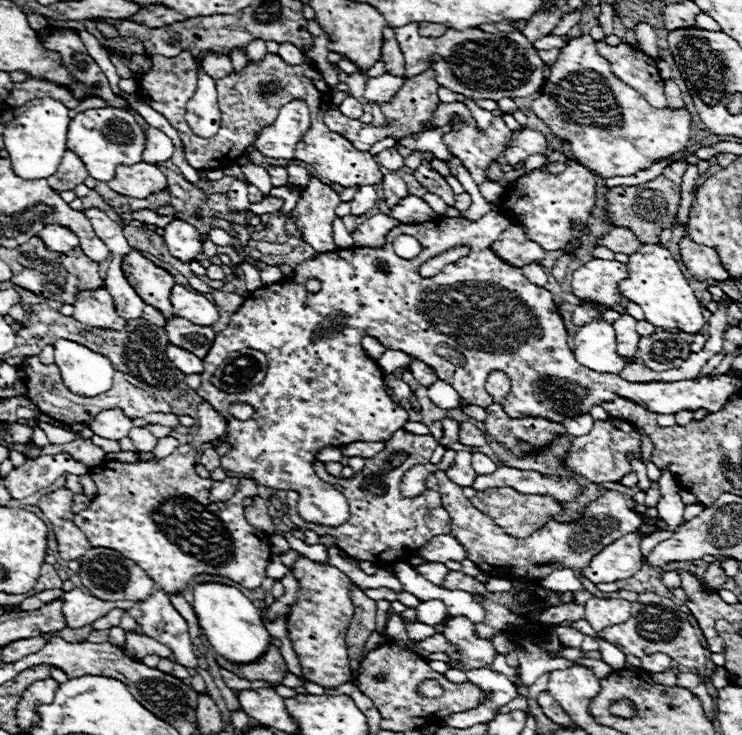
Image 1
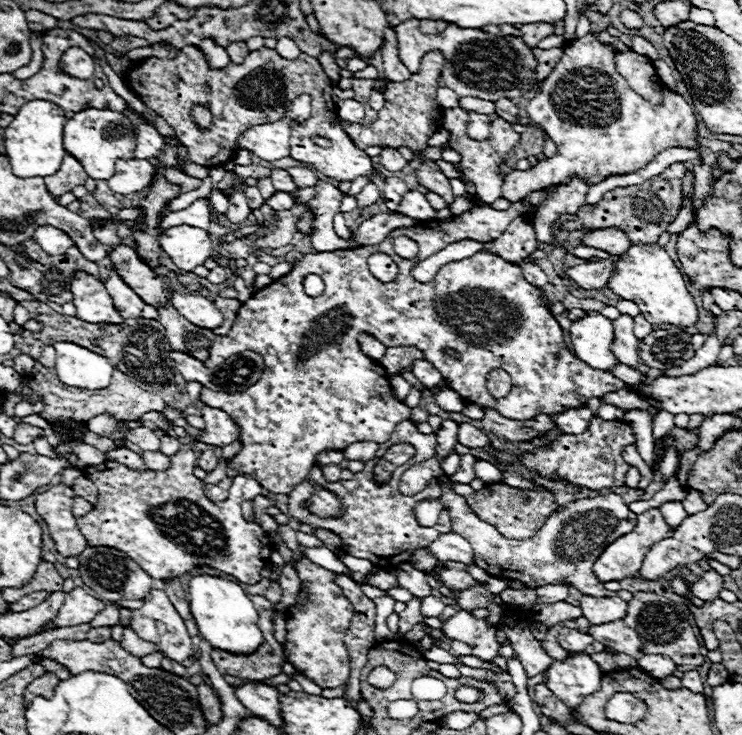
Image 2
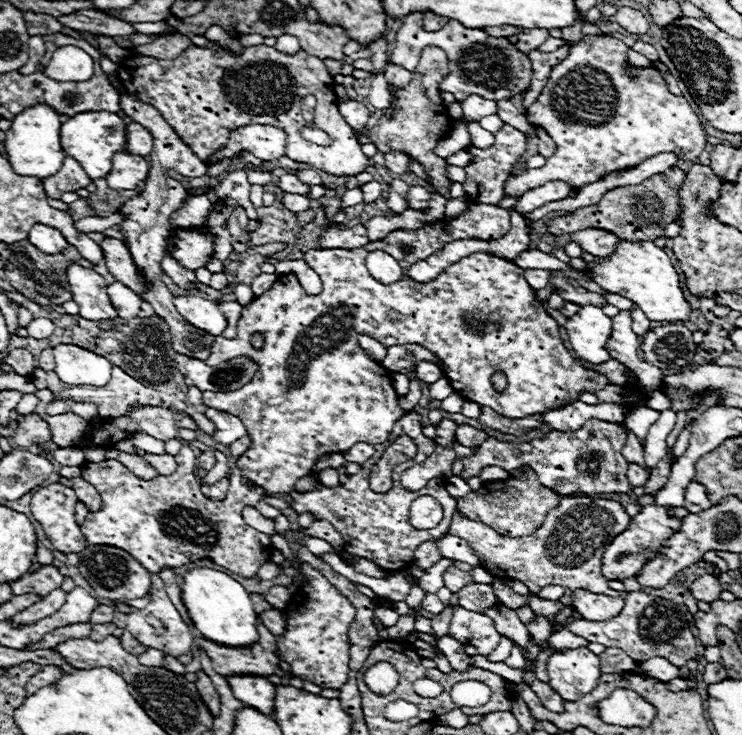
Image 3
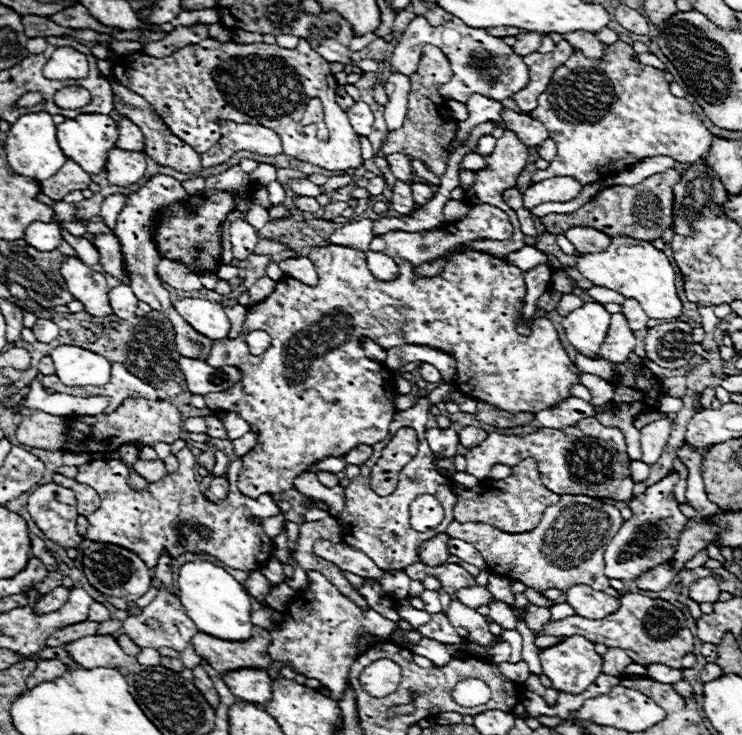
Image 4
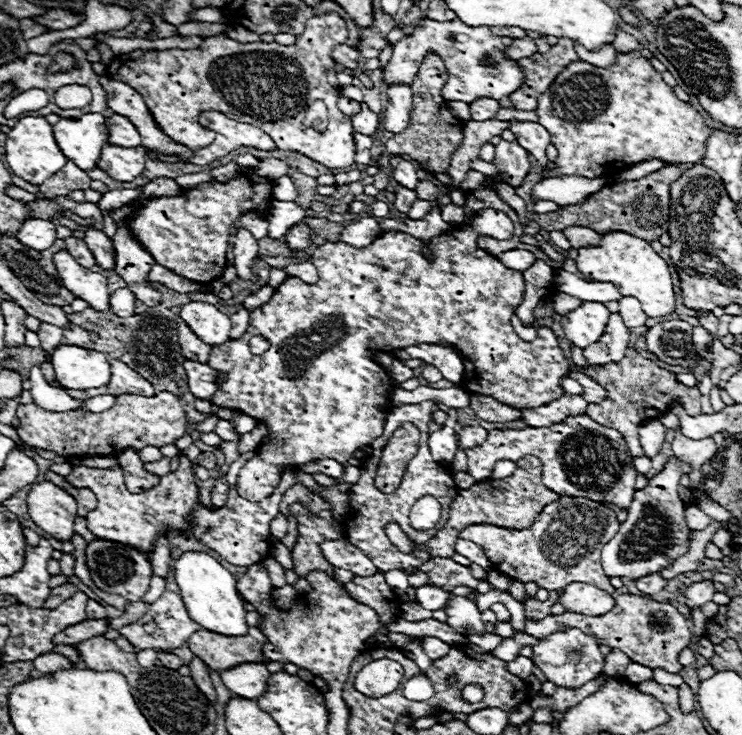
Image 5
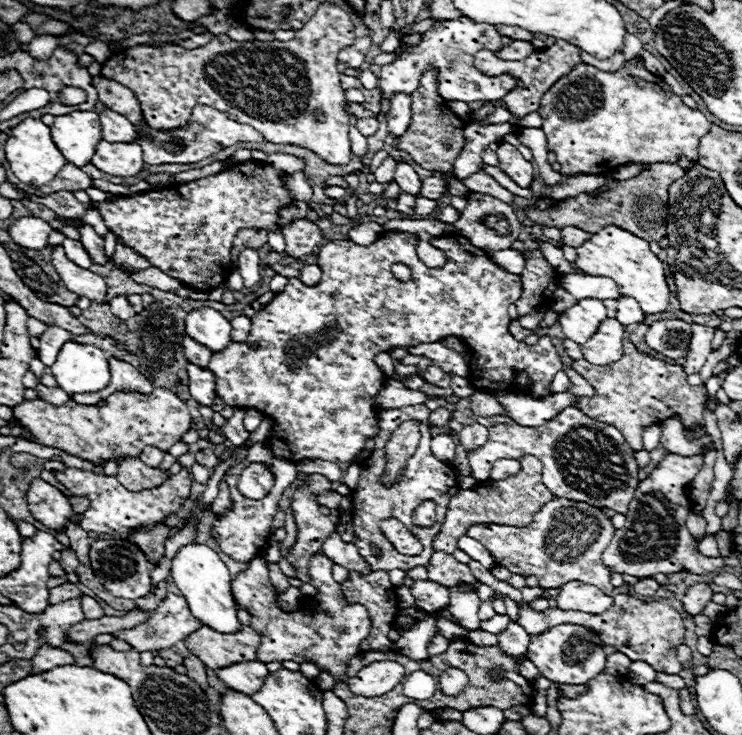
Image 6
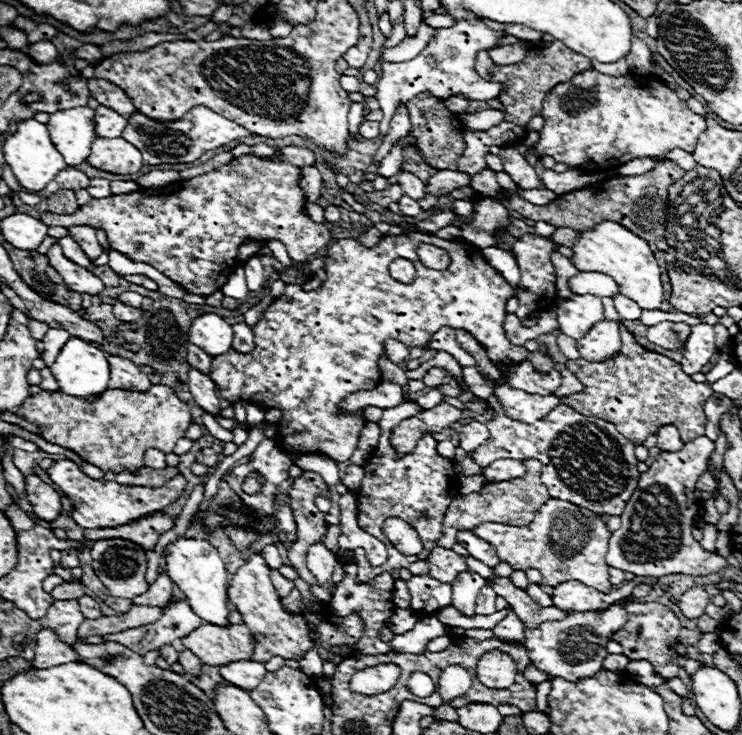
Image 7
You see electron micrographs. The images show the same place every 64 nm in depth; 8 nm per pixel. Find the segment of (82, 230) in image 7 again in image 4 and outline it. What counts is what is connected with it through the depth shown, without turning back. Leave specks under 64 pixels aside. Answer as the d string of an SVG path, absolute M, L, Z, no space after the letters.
M94 234L92 244L96 246L96 250L100 250L102 268L108 274L120 278L124 284L128 284L128 278L126 278L126 272L124 272L124 266L122 266L120 244L118 244L116 236L114 234Z

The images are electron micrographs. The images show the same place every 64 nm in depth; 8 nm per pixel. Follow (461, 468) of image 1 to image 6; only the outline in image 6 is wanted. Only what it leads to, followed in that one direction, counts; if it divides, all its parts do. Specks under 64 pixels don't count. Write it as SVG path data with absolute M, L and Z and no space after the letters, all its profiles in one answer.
M570 406L560 412L560 418L552 418L544 426L520 426L512 422L490 426L488 432L488 442L468 452L472 476L476 480L488 480L492 464L500 458L520 460L530 454L542 460L542 484L554 496L588 502L590 506L610 508L620 514L628 512L628 504L638 488L638 464L634 450L614 426L596 422Z

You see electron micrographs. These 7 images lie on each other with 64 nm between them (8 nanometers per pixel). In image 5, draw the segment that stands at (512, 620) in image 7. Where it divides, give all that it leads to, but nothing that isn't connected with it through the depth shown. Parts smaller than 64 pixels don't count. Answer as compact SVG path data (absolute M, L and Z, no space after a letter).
M514 630L514 636L502 638L500 646L494 648L492 654L494 654L496 658L500 658L500 660L510 662L510 660L516 660L516 658L518 658L518 654L520 654L520 650L522 650L524 646L534 646L534 644L536 644L536 640L534 640L532 636L528 636L528 634L520 632L520 630Z

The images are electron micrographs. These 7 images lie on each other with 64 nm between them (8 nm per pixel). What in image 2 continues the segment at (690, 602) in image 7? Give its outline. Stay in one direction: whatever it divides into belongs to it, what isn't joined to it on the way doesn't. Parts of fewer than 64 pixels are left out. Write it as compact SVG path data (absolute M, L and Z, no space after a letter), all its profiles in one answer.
M710 570L710 572L704 572L704 576L690 586L690 590L692 590L692 594L694 594L696 598L708 602L708 600L712 600L712 598L716 598L716 596L720 594L722 582L724 582L722 576L720 576L718 572Z

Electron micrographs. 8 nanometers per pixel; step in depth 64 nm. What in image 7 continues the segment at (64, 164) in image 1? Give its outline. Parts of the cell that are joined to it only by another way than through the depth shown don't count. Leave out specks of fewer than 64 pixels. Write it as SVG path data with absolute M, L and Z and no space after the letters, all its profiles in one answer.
M64 168L42 192L40 192L40 196L50 196L50 194L54 194L56 190L62 190L62 188L66 188L66 190L82 190L82 188L88 188L88 184L90 184L90 178L84 174L84 172L80 172L80 170L76 170L76 168Z

